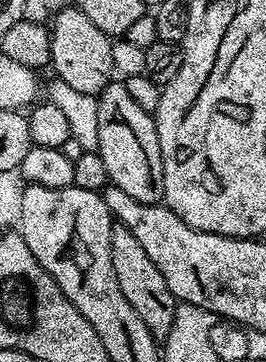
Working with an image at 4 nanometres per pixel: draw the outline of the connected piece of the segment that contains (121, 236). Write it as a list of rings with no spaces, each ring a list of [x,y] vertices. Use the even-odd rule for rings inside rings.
[[[115,224],[111,233],[111,265],[114,266],[114,275],[118,280],[118,287],[126,301],[133,306],[138,317],[145,321],[150,333],[158,341],[169,335],[173,325],[174,313],[178,301],[170,293],[166,279],[162,277],[154,261],[146,254],[138,239],[125,226]]]

